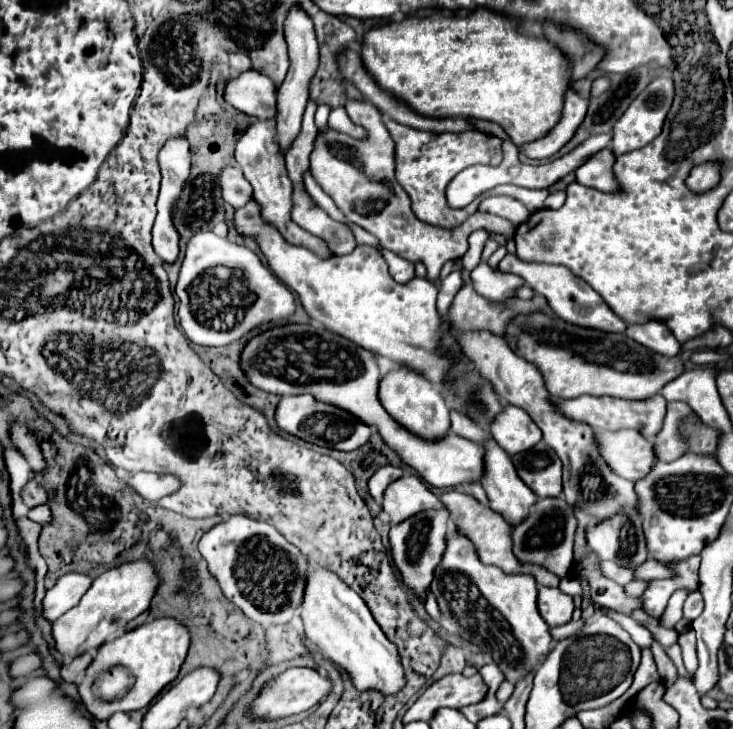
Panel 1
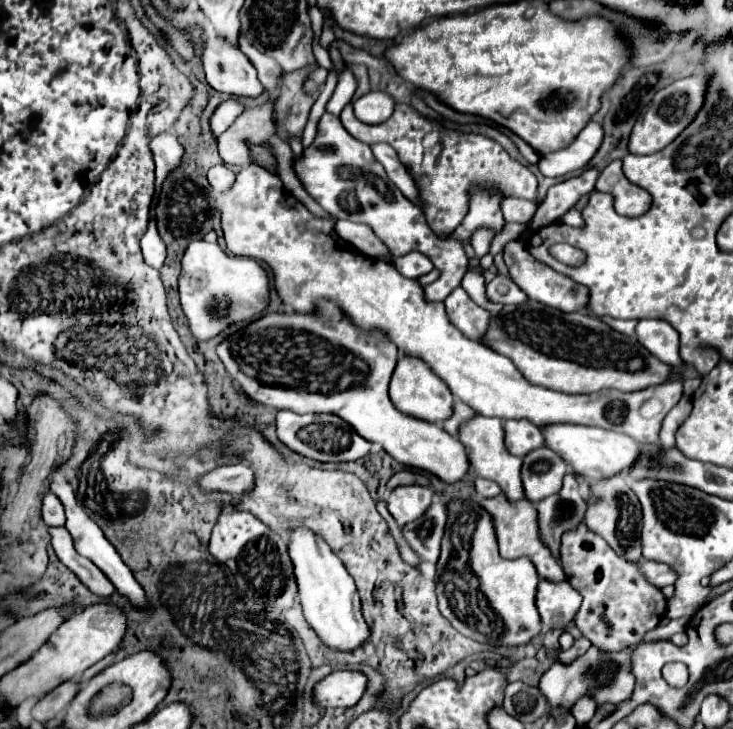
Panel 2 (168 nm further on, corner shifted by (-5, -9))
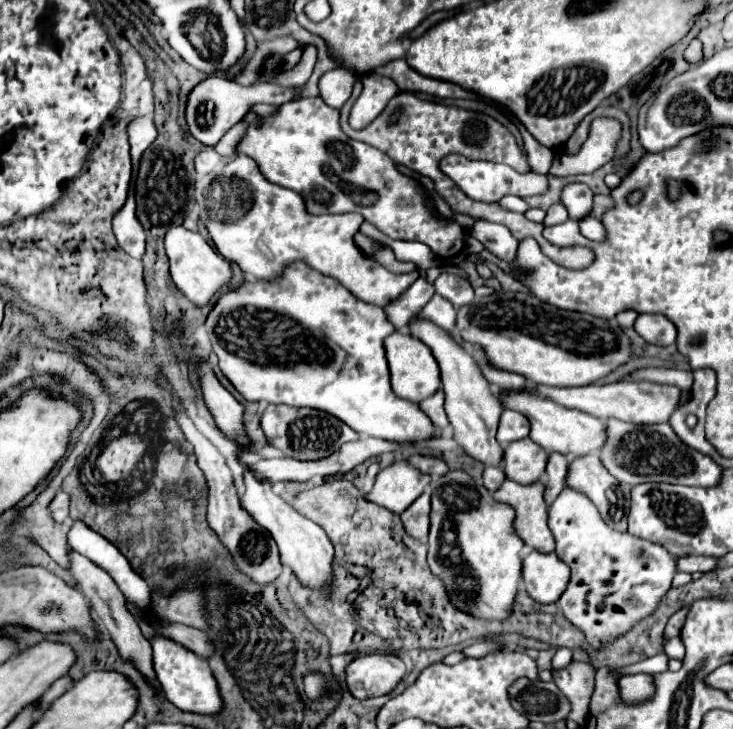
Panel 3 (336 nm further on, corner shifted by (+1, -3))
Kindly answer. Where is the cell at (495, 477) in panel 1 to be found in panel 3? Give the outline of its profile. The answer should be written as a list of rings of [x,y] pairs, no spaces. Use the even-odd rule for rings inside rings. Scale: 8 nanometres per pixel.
[[[414,319],[410,323],[410,329],[412,329],[414,337],[418,337],[420,341],[424,341],[430,347],[432,355],[436,357],[436,361],[440,365],[442,389],[446,395],[446,415],[450,419],[452,433],[454,433],[452,439],[472,459],[476,459],[484,465],[500,467],[504,461],[504,449],[496,441],[496,431],[498,431],[498,419],[504,409],[502,409],[498,397],[494,395],[494,389],[482,377],[478,365],[468,355],[468,351],[464,351],[460,345],[456,345],[450,339],[450,335],[446,335],[442,329],[438,329],[436,325],[432,325],[428,321],[422,321],[422,319]]]

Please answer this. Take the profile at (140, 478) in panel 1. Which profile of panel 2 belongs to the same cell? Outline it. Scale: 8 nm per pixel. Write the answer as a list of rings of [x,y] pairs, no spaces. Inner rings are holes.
[[[230,465],[230,467],[218,467],[206,473],[200,479],[200,485],[204,491],[226,491],[234,497],[248,493],[254,487],[254,471],[250,465]]]

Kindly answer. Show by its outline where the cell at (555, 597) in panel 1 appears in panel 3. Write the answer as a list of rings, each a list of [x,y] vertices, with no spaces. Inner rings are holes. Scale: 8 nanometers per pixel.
[[[530,551],[524,557],[522,585],[536,603],[540,605],[556,603],[562,591],[566,591],[568,579],[570,569],[556,557],[556,553],[544,555],[538,551]]]

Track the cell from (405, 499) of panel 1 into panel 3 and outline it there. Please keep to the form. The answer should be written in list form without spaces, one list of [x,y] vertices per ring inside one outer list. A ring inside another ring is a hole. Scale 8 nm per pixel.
[[[400,461],[378,473],[374,489],[366,499],[400,515],[420,497],[420,493],[424,493],[428,483],[430,475],[424,475],[406,461]]]

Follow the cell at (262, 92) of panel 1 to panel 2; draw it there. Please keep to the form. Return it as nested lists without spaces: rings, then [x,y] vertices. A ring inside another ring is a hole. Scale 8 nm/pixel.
[[[204,37],[202,39],[202,69],[206,75],[206,83],[216,91],[234,95],[234,97],[258,97],[264,87],[256,77],[256,69],[250,59],[224,37]]]

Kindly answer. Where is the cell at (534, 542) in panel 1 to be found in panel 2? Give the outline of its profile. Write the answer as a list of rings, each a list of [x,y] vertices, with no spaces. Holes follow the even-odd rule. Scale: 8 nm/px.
[[[566,473],[562,489],[556,495],[538,501],[536,509],[542,541],[546,541],[552,553],[560,557],[562,533],[566,533],[566,529],[574,529],[574,525],[578,525],[586,513],[586,503],[578,479],[572,473]]]

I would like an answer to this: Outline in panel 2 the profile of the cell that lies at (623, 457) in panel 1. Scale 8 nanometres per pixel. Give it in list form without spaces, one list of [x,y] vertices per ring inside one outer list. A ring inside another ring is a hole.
[[[572,423],[546,425],[544,427],[544,445],[548,449],[552,449],[554,453],[558,453],[568,463],[568,469],[572,473],[576,473],[588,481],[600,481],[602,477],[622,473],[622,469],[626,469],[626,465],[630,465],[630,461],[634,461],[634,457],[638,457],[638,443],[632,437],[626,437],[624,433],[616,433],[610,429],[602,429],[602,427],[586,427],[586,425],[572,425]]]

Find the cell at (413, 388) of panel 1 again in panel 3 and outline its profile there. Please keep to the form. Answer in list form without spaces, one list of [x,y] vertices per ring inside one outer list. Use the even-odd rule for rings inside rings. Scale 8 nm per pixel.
[[[392,333],[386,341],[386,359],[390,365],[390,383],[392,391],[400,395],[402,399],[408,399],[412,403],[420,403],[420,399],[426,399],[428,395],[434,395],[436,389],[440,389],[440,369],[432,355],[432,351],[416,337],[412,335],[400,335]]]

